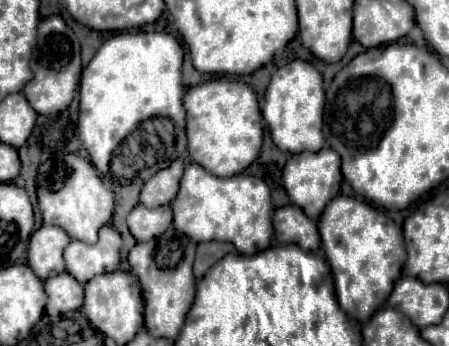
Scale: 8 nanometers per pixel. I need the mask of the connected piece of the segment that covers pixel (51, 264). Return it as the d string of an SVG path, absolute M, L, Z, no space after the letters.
M41 227L29 241L29 267L37 277L49 279L65 271L63 249L69 245L69 235L57 227Z

